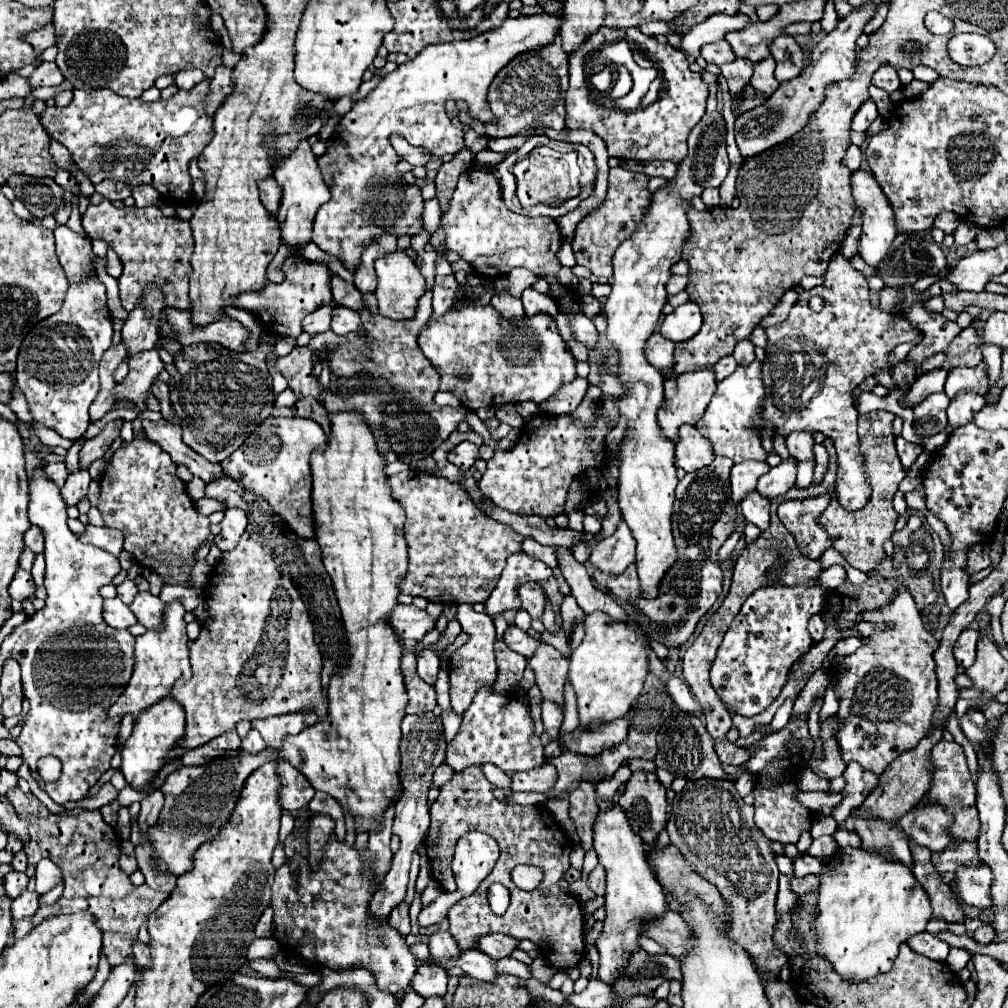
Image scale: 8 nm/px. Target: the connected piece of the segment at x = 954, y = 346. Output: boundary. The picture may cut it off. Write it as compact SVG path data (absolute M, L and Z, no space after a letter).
M969 325L967 329L963 329L959 333L959 337L955 337L943 353L947 355L947 361L941 365L941 369L945 369L945 371L959 367L959 365L969 365L969 367L979 365L983 355L981 355L981 349L979 349L975 325Z

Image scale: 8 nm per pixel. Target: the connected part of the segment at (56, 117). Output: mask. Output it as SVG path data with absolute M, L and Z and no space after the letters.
M205 77L199 85L195 85L193 89L189 89L189 91L181 91L181 89L179 89L173 97L169 97L169 99L159 99L159 101L153 101L153 103L145 103L143 99L121 97L121 95L117 95L117 93L111 93L111 89L97 89L97 91L93 91L93 93L77 91L77 89L75 89L75 91L73 91L73 101L71 101L67 107L47 107L47 109L39 115L39 121L41 121L43 129L47 131L47 135L49 135L51 139L55 139L55 141L61 143L63 147L67 147L67 151L71 153L75 165L89 177L89 181L93 183L95 191L97 191L99 195L103 195L105 199L109 199L109 201L123 201L123 199L127 199L127 197L131 195L131 191L133 191L137 185L151 185L151 187L155 187L155 189L161 193L163 199L167 199L167 197L179 197L179 195L181 195L181 203L187 203L189 197L193 195L193 189L191 189L191 175L189 175L189 161L195 159L195 157L199 157L201 151L209 145L209 141L211 141L211 137L213 137L211 119L205 115L205 109L203 109L203 99L207 97L207 91L209 91L209 79L207 79L207 77Z

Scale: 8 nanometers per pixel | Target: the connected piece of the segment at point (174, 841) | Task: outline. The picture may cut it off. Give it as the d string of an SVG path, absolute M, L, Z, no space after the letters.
M269 749L257 755L233 751L231 755L213 759L203 767L179 767L165 779L161 787L161 793L165 795L165 807L159 815L159 823L155 825L155 829L151 829L151 837L155 851L167 863L171 873L183 875L191 869L195 849L215 837L215 833L227 821L231 809L235 807L245 779L265 761L271 761L271 757L279 755L271 755Z

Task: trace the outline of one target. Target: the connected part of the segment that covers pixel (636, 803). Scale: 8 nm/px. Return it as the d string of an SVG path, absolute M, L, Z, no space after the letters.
M633 771L619 803L627 809L635 833L639 833L643 843L651 843L667 819L665 787L657 781L655 773Z

